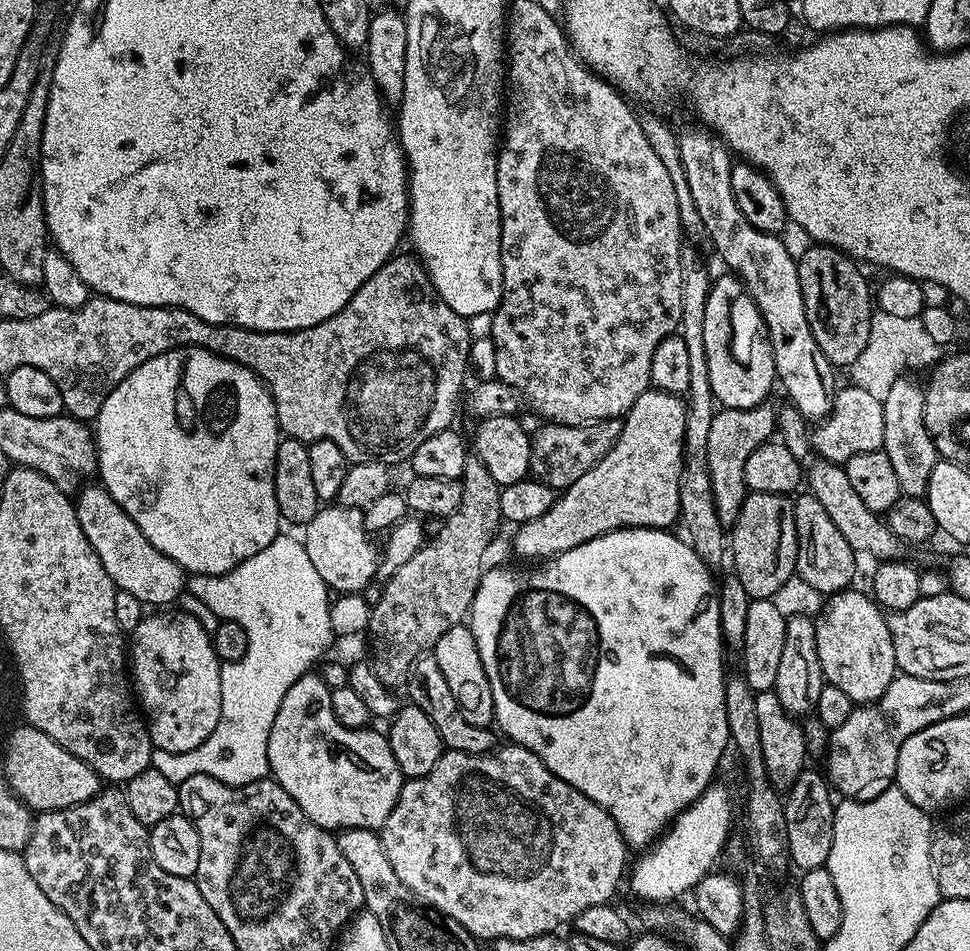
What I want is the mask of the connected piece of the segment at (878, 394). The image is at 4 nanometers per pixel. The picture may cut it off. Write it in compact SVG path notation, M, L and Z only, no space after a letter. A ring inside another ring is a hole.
M877 309L873 311L870 335L867 338L866 349L849 365L849 380L853 387L869 392L874 398L884 400L890 394L890 389L910 360L921 362L926 368L933 367L943 359L943 345L934 341L927 333L921 317L903 318L894 317L887 312Z

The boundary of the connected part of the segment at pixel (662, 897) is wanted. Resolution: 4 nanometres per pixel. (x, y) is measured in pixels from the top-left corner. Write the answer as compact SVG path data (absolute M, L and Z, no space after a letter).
M720 783L709 784L707 790L686 810L677 814L676 819L664 829L659 839L641 855L645 856L637 864L635 861L631 865L626 884L632 887L632 892L638 899L644 900L640 902L662 904L679 901L681 899L679 896L683 892L691 893L696 883L717 867L716 859L719 858L720 852L722 856L728 838L734 832L734 828L732 828L732 792L726 785Z

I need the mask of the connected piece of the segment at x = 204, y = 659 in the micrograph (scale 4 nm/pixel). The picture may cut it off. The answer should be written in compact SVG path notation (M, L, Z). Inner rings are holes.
M160 610L157 611L160 612L157 616L152 616L152 614L145 615L144 620L138 622L138 626L130 634L130 676L134 681L134 692L138 697L139 707L146 717L153 749L161 752L185 752L186 750L194 750L198 746L202 746L202 742L206 742L206 738L210 738L210 733L213 732L214 726L218 726L218 718L222 714L222 678L220 677L222 661L216 656L209 629L204 629L194 617L187 616L184 612L172 611L176 610Z

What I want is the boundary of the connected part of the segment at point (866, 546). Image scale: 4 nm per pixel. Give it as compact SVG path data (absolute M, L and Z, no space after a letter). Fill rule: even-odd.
M816 458L812 468L807 469L806 486L807 484L807 491L814 498L818 498L818 502L822 502L826 514L830 514L834 526L838 526L842 533L842 538L850 542L853 552L865 552L866 555L873 556L873 561L876 562L894 560L901 555L902 541L891 532L877 513L870 510L870 506L866 506L866 502L862 502L862 498L858 498L858 494L854 494L854 485L850 483L850 478L846 478L844 467L832 460Z

